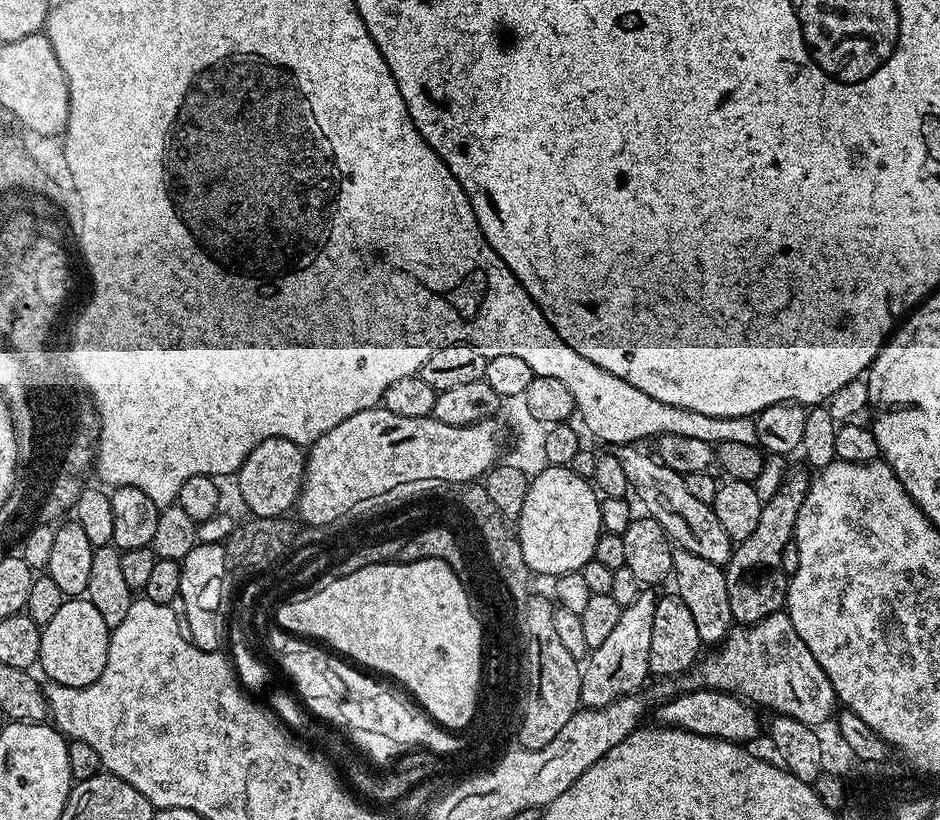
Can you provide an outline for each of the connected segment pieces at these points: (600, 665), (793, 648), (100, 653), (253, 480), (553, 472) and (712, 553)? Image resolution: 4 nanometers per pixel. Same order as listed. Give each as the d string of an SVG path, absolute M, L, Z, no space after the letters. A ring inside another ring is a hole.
M641 590L630 606L620 610L614 631L602 641L602 646L587 653L580 674L580 703L583 707L601 708L623 696L639 693L644 679L649 679L650 633L658 599L657 593L652 592L655 591Z
M781 610L770 614L757 624L733 627L732 631L724 637L718 650L709 652L712 653L709 656L707 653L698 664L698 672L700 668L700 676L704 679L701 680L703 687L739 694L752 702L761 700L762 703L776 708L772 710L779 715L789 716L803 724L821 726L820 724L826 723L828 719L828 723L833 719L838 708L834 686L826 676L826 670L818 666L818 658L814 658L814 654L810 654L810 649L806 647L806 642L798 638L798 630L794 630L794 622L790 622L787 611Z
M87 598L65 599L62 610L58 610L58 614L54 614L54 618L50 618L50 622L43 625L40 633L39 671L44 671L49 676L47 679L54 684L71 688L90 686L90 682L94 682L106 666L109 635L110 629L106 626L106 622L102 622L102 614L98 614L98 610L94 610L94 606Z
M266 438L246 454L246 462L235 472L234 481L240 491L240 500L249 508L252 516L274 518L297 507L300 487L304 481L306 452L301 445L290 442L290 438Z
M544 466L537 476L533 475L526 490L526 503L518 521L518 537L526 566L537 577L555 578L567 572L578 572L594 559L594 546L602 531L600 526L600 501L595 487L572 472L568 466Z
M617 444L614 448L614 454L618 458L618 462L622 462L622 471L625 472L628 479L629 489L640 499L640 504L647 515L652 516L658 522L658 526L662 526L662 530L666 530L669 540L679 551L689 552L698 558L706 558L706 562L714 562L715 564L724 566L732 556L734 541L728 537L726 530L722 530L722 522L718 522L718 514L714 514L711 504L700 501L690 494L690 490L686 487L684 476L676 473L670 467L660 463L655 455L643 452L643 447L636 444Z

